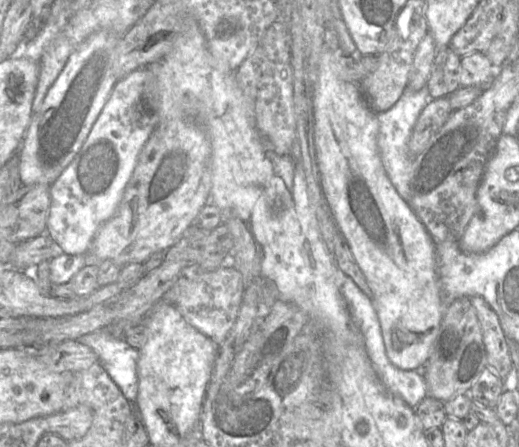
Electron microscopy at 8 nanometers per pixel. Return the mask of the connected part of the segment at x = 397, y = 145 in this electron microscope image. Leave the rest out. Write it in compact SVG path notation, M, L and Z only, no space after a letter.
M427 85L418 91L406 88L398 101L390 109L377 114L379 122L377 144L381 161L390 182L402 198L410 194L410 180L416 157L409 149L409 139L418 117L431 101L432 97Z

